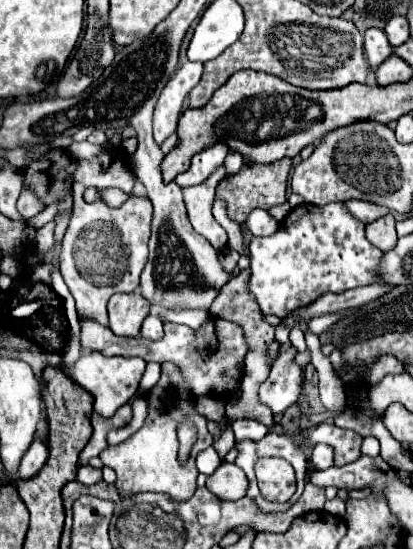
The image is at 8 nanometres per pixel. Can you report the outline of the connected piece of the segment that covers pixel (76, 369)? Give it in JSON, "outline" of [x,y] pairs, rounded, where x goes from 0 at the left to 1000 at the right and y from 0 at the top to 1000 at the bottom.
{"outline":[[[225,639],[215,647],[201,647],[182,665],[172,665],[162,672],[162,683],[225,719],[230,727],[225,745],[240,756],[269,760],[293,738],[312,734],[327,723],[346,676],[351,676],[351,658],[337,650],[259,650],[240,639]]]}

